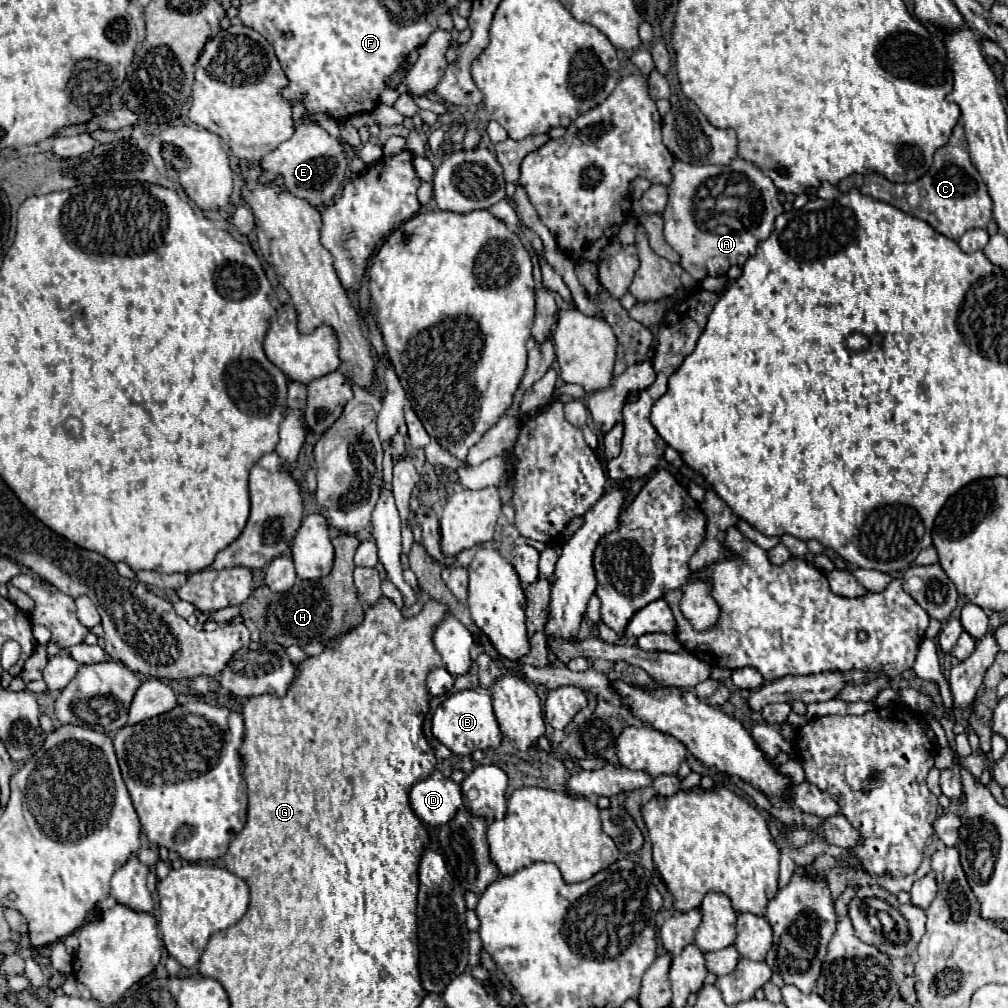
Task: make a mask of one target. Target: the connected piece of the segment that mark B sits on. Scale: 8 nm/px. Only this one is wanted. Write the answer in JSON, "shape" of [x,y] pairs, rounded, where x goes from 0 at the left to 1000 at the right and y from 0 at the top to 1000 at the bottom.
{"shape":[[[477,685],[451,687],[441,696],[438,696],[432,708],[428,710],[428,726],[438,738],[441,738],[447,746],[457,750],[465,750],[471,744],[493,742],[497,738],[497,724],[489,706],[487,688]]]}

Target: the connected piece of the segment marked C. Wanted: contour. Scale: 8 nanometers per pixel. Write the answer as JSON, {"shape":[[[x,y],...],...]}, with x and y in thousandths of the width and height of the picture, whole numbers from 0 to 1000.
{"shape":[[[949,123],[945,127],[941,141],[928,151],[924,167],[912,179],[900,181],[900,183],[888,183],[872,173],[862,173],[862,175],[858,175],[854,190],[862,192],[868,198],[880,200],[880,202],[896,208],[898,212],[918,218],[932,232],[936,232],[943,238],[951,238],[951,234],[955,234],[957,228],[977,226],[985,212],[985,202],[979,192],[979,185],[975,183],[969,167],[961,159],[959,141],[957,141],[953,123]]]}

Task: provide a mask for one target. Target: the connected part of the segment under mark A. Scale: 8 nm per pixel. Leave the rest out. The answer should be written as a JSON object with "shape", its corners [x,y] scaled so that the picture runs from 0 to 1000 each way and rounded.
{"shape":[[[670,159],[666,165],[668,179],[664,183],[664,202],[658,210],[662,242],[678,256],[678,266],[689,276],[719,274],[725,264],[737,264],[743,254],[749,252],[751,242],[761,238],[769,226],[769,216],[777,210],[771,198],[771,187],[763,175],[759,175],[749,163],[741,159],[727,159],[723,165],[688,165]]]}

